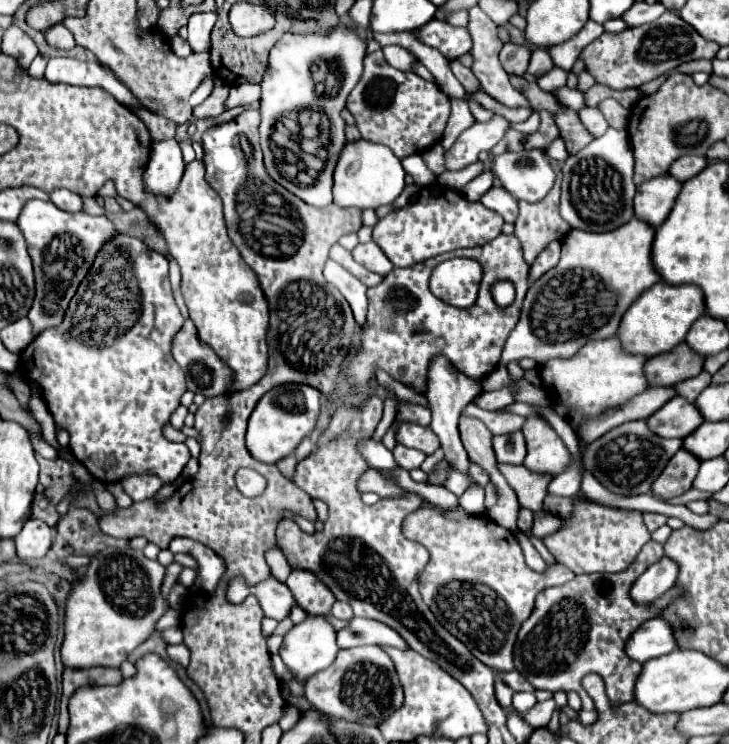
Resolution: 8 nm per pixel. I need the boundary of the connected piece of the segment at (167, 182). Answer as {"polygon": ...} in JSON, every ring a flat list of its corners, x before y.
{"polygon":[[166,139,152,145,150,163,144,173,146,189,156,195,172,195,184,175,184,161,176,139]]}

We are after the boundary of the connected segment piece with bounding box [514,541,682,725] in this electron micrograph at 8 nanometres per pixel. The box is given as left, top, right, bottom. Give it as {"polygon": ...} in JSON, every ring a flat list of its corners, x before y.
{"polygon":[[648,541,634,563,620,573,592,573,576,575,572,581,540,591,532,615,522,623,514,645,516,671,538,689,538,679,570,679,570,689,582,697,580,723,592,725,598,719,594,701,582,689,582,677,586,673,598,673,606,683,606,695,614,707,634,701,634,683,640,675,642,663,636,663,624,655,624,643,632,631,644,621,662,615,664,607,682,595,682,587,672,587,658,601,640,605,630,597,630,587,656,559,662,559,664,549,656,541]]}

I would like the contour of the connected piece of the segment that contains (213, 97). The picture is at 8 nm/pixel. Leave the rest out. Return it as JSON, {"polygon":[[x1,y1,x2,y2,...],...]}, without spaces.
{"polygon":[[216,77,216,87,209,97,198,107,194,107,192,115,196,119,206,119,206,117,216,117,220,113,224,113,224,103,228,99,230,93,230,85,226,85,222,79]]}

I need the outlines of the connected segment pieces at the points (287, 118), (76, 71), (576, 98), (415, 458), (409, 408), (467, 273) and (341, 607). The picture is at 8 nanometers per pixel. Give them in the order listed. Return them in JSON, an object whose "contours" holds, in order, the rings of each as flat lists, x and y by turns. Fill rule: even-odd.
{"contours":[[[336,23,336,27,330,27,326,33,284,33,270,49,268,69,260,83,260,145,264,153,264,167,276,183,312,207,332,203,332,171,346,143,346,123,340,113,346,107,346,97,352,87,360,81,364,55,364,39,360,39,356,27,344,23],[318,59,334,63,340,73,342,87,336,97,316,95,310,65]],[[52,57,46,67,46,79,52,83,68,83,68,85,84,85,84,87,102,87,112,93,124,105,138,105,138,99,132,91,114,77,114,73,98,63,86,63,74,57]],[[560,87,559,89,554,89,552,93,566,107,578,111,584,107,584,95,578,91,578,89,568,89,568,87]],[[396,445,396,449,394,449,394,459,396,459,396,463,398,463,402,469,410,471,410,469,420,467,422,461,426,459,426,455,420,453,420,451,416,451,416,449,404,447,404,445]],[[400,403,400,413,396,415,396,423,400,421,412,421,418,425,428,427,432,417,430,417,430,409,424,409,420,405,410,405,410,403]],[[472,259,442,261,432,271,430,291,444,303,460,309,472,307,478,299,478,287,482,281,482,267]],[[340,601,334,603,334,607,332,607,332,615,338,617,338,619,346,619,346,621,354,617,352,607,348,607,348,603,340,603]]]}

